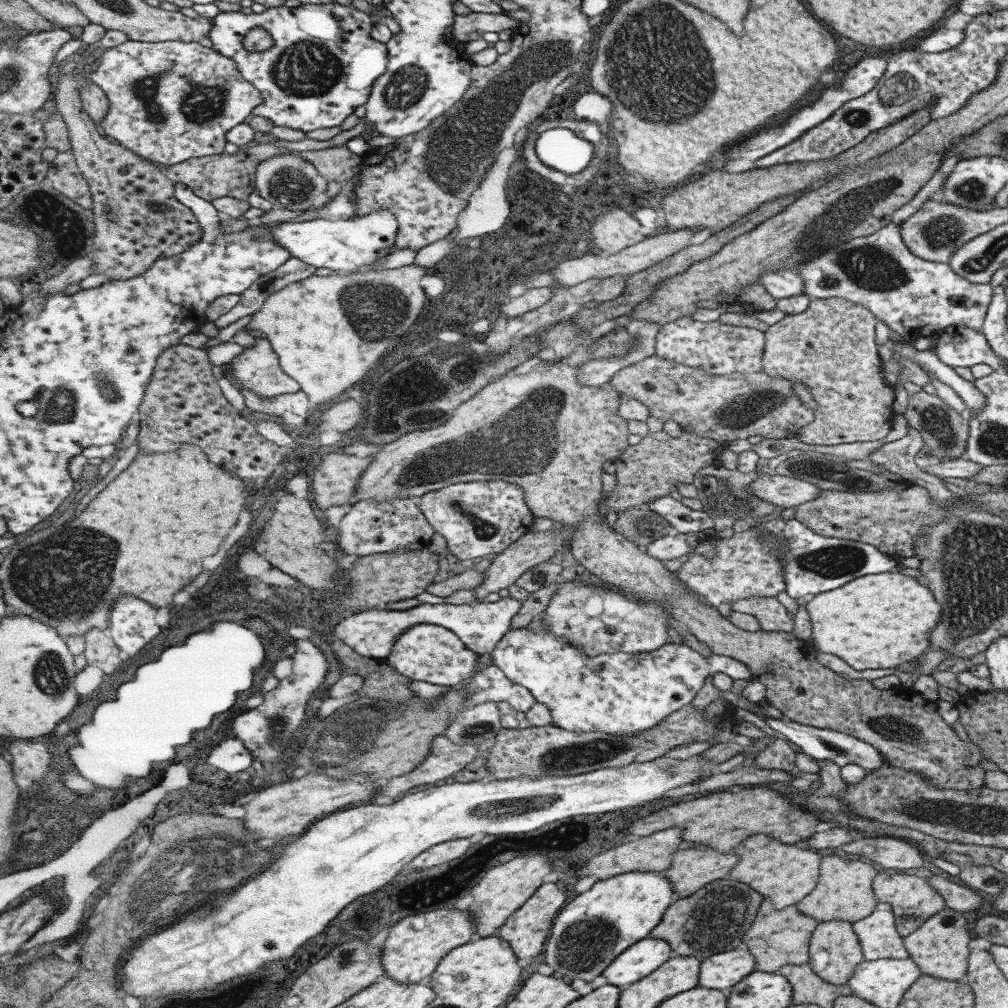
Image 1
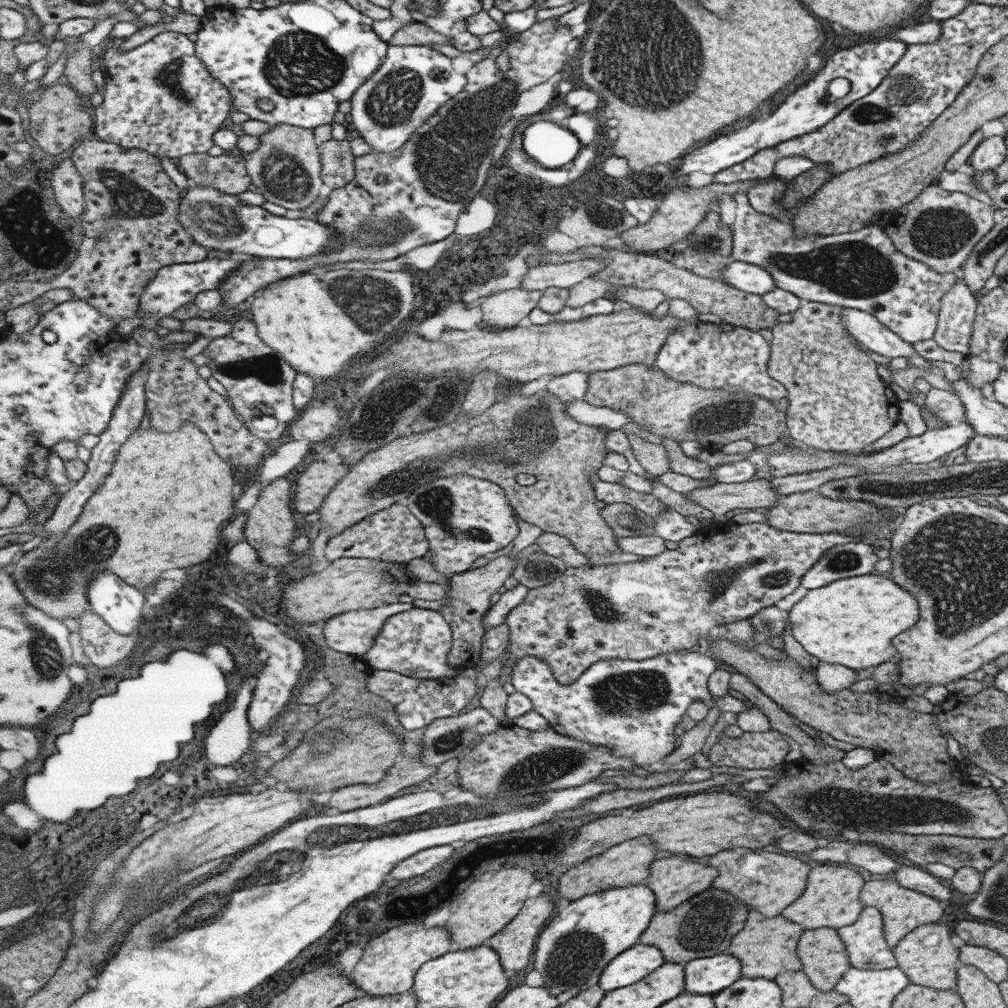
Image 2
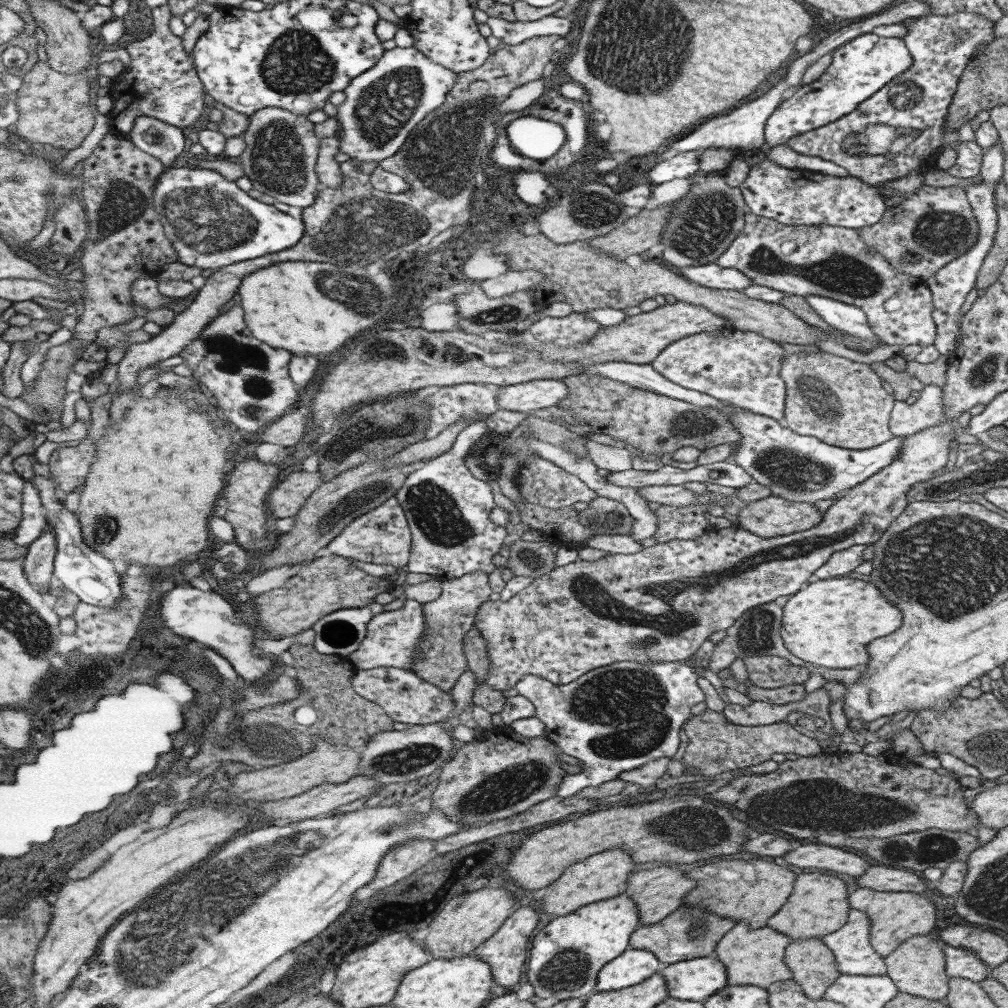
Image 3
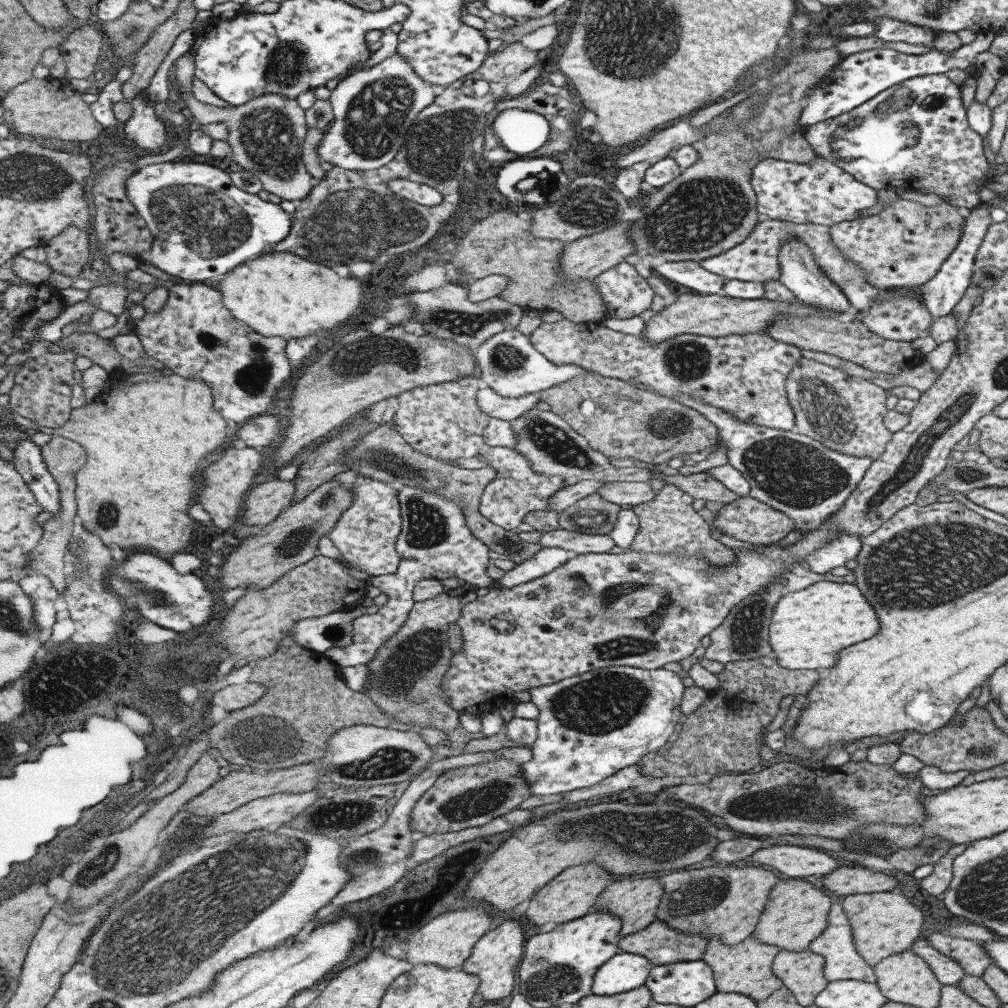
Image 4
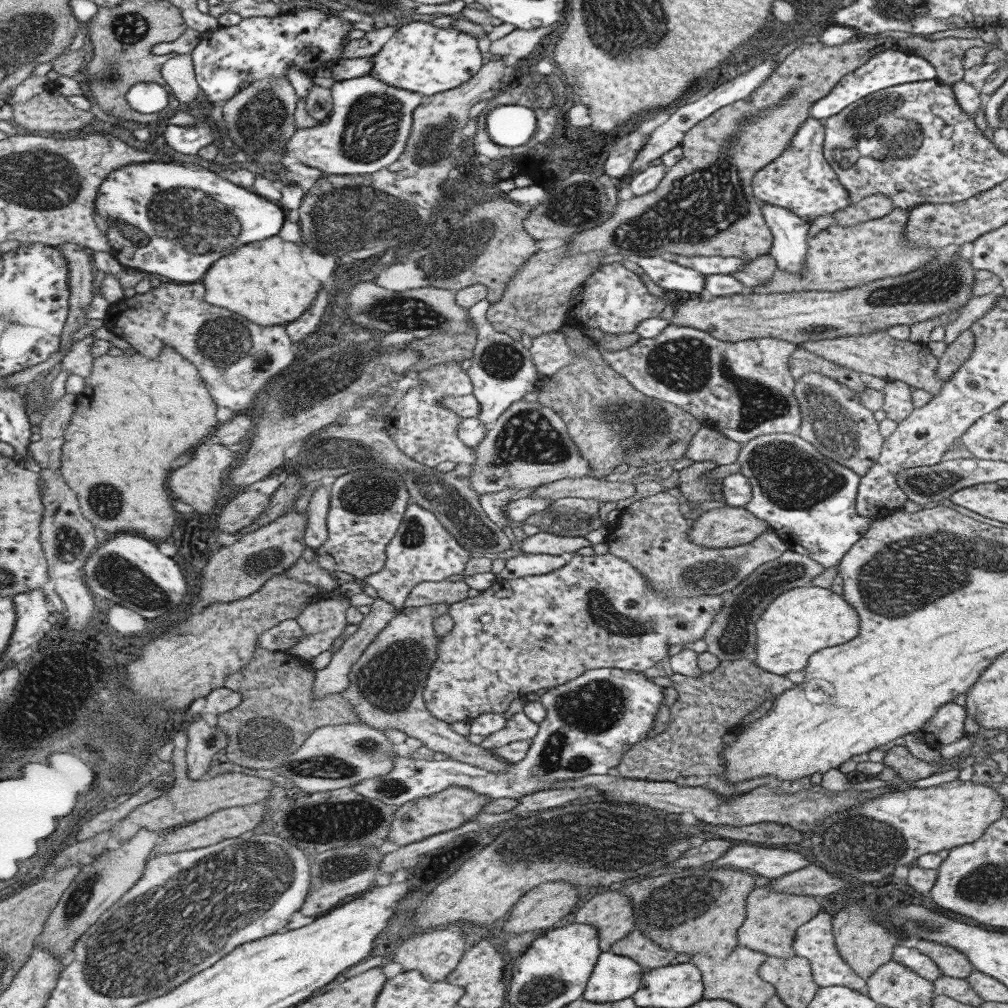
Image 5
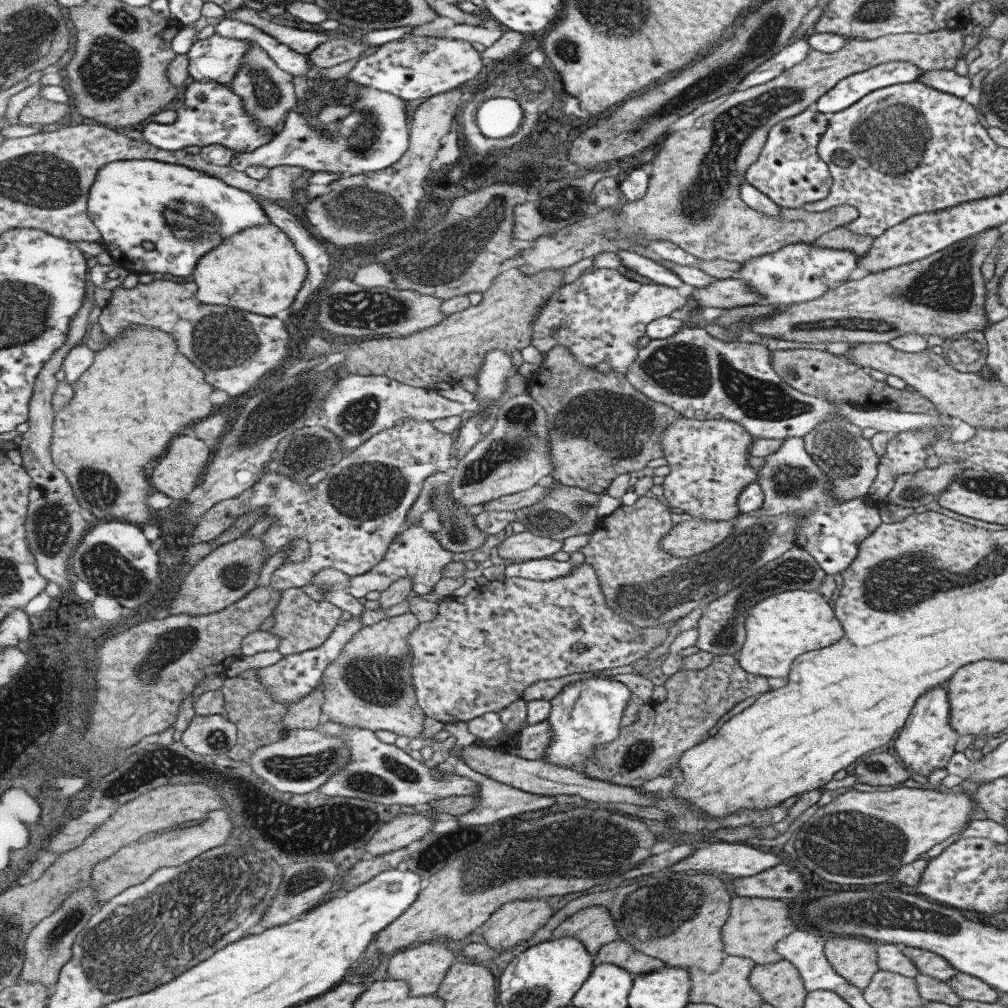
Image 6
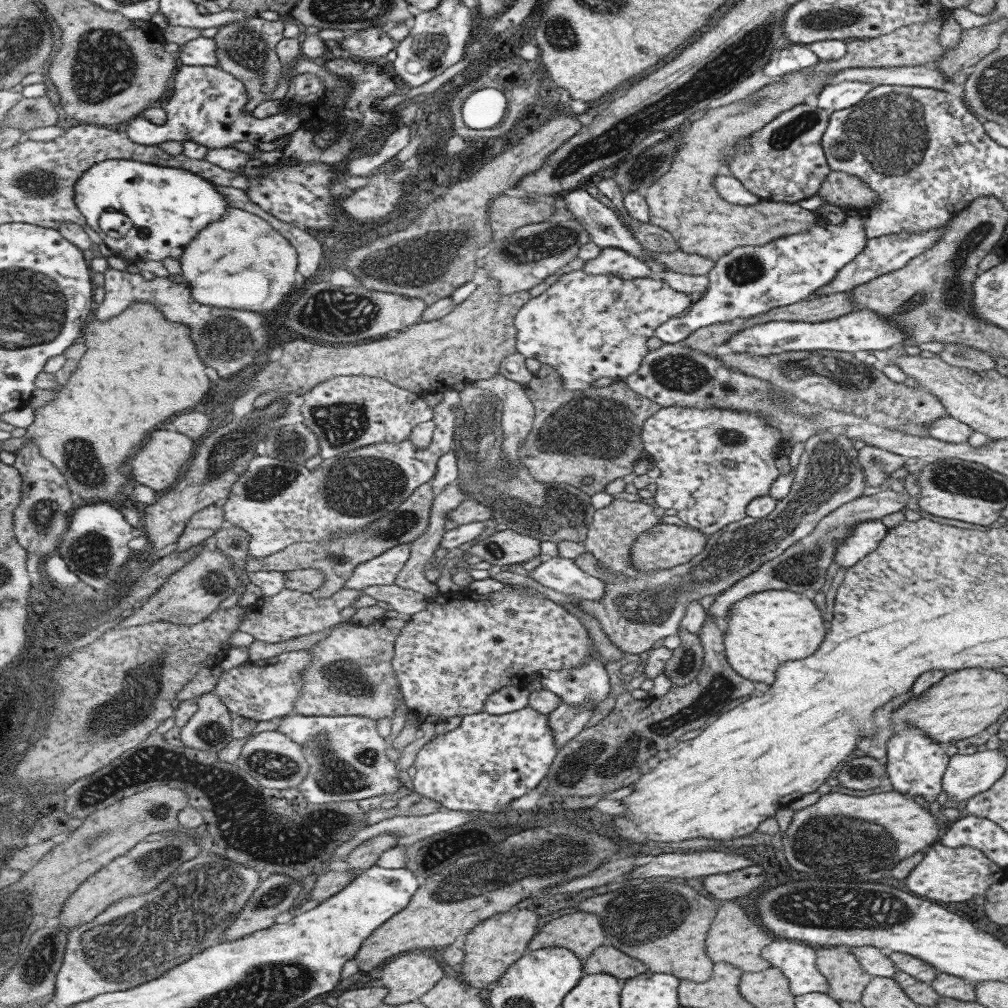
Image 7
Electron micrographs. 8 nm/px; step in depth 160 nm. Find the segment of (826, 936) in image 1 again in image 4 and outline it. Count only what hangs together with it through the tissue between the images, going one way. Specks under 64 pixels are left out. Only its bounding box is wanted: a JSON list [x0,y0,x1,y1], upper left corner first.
[771,949,828,1006]

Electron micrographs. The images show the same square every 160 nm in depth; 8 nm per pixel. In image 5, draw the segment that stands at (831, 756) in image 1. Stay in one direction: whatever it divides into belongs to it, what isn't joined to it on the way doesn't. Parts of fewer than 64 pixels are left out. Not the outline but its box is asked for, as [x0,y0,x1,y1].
[352,668,663,807]

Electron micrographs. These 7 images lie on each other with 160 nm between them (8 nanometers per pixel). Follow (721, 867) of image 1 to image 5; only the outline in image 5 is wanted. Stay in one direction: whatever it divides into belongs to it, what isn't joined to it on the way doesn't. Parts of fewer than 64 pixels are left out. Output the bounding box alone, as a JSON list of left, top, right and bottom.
[570,889,636,952]

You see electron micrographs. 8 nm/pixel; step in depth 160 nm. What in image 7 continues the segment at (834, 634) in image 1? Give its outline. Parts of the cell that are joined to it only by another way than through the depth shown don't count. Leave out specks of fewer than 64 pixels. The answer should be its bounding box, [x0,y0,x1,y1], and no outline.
[722,590,825,685]

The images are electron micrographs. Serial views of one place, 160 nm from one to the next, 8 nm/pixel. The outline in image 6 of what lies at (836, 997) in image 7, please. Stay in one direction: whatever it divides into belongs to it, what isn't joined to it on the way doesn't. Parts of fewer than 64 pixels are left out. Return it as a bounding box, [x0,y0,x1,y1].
[823,936,878,990]

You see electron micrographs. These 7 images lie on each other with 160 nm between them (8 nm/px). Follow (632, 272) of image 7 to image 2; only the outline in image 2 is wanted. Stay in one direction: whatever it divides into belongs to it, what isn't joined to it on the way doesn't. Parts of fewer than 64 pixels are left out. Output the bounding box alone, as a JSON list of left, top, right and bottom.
[720,262,776,295]

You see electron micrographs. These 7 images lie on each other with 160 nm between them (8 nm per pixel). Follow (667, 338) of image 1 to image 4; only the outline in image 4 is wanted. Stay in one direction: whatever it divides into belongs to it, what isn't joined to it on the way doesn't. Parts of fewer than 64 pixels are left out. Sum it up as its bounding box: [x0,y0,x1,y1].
[529,318,800,430]

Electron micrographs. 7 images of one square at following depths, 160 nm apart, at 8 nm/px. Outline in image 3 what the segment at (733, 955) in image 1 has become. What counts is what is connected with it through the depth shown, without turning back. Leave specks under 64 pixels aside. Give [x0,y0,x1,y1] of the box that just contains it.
[659,956,727,1002]

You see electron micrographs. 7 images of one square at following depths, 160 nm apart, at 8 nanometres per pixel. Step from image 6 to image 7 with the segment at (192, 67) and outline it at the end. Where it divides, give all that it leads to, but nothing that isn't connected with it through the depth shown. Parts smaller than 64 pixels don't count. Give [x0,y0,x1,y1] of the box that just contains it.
[177,37,220,66]

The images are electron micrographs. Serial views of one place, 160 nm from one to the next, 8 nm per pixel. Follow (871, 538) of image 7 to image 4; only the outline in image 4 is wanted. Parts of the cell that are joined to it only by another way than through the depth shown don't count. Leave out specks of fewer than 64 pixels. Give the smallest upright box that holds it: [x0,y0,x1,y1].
[672,394,872,574]

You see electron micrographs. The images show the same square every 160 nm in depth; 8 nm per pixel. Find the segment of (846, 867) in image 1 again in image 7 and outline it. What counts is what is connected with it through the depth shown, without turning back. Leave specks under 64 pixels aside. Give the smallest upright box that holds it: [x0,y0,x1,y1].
[705,901,775,973]

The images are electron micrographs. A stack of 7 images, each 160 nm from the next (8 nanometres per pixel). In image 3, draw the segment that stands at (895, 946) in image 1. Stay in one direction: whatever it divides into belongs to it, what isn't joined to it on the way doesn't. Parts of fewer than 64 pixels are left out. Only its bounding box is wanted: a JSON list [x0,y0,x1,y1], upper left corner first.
[820,909,885,975]

